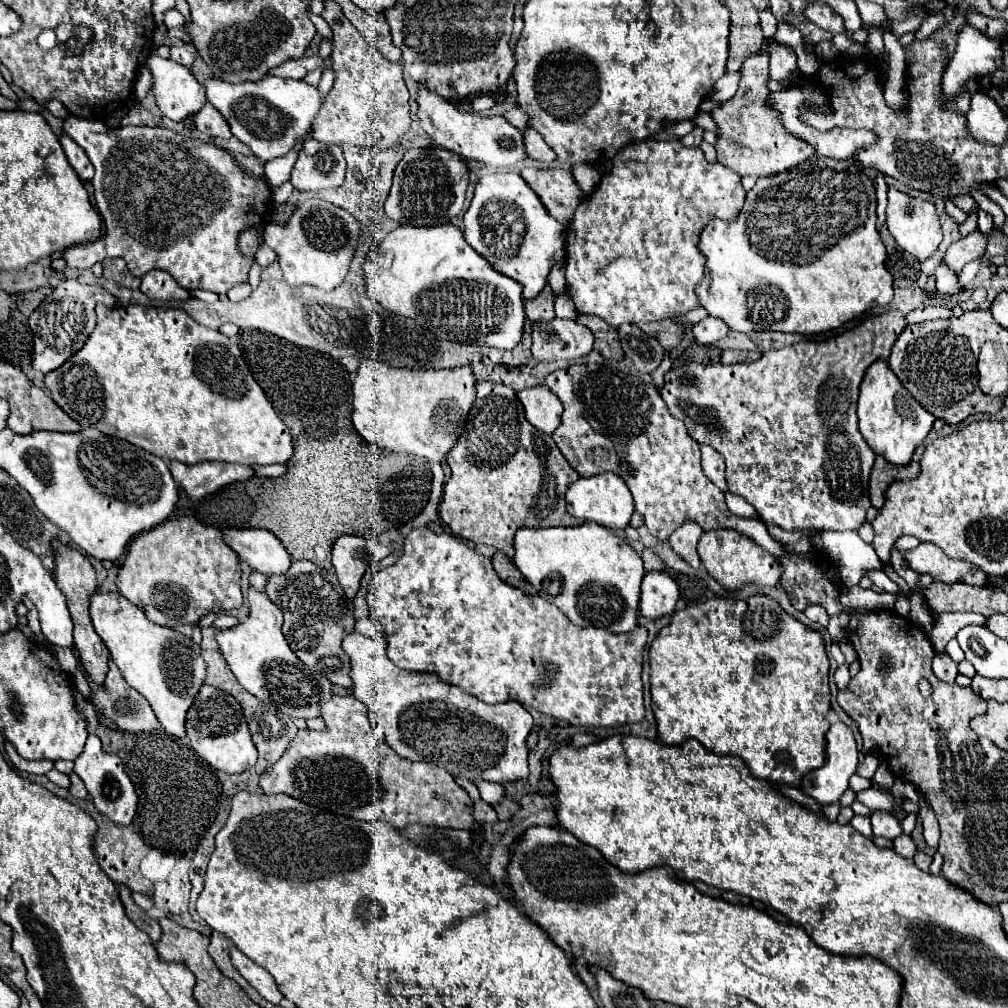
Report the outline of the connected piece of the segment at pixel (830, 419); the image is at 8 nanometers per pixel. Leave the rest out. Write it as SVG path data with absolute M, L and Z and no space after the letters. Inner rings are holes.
M887 311L883 315L873 315L869 319L865 319L859 327L845 331L843 335L831 337L827 341L801 341L777 351L767 351L763 353L763 357L759 361L753 363L737 363L737 365L701 365L701 363L691 363L679 369L671 369L665 373L665 387L661 389L661 395L671 411L671 415L675 415L677 419L681 419L689 431L689 435L699 443L699 445L711 445L715 451L719 451L725 459L725 479L729 485L729 491L733 491L735 495L745 497L755 511L759 513L759 517L763 521L771 521L777 523L779 527L793 531L793 529L829 529L829 531L855 531L863 525L867 509L871 507L869 503L869 493L867 493L867 483L869 483L869 473L875 461L875 453L871 451L871 447L865 443L863 435L857 429L857 393L859 393L859 383L867 371L867 367L879 359L887 359L891 353L893 343L897 341L897 337L903 333L903 329L907 327L905 315L899 311Z

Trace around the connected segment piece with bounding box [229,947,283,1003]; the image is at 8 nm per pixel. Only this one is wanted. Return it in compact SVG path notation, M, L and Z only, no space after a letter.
M235 947L229 949L231 953L231 963L235 965L235 969L241 973L241 977L269 1003L279 1003L283 999L281 991L275 985L275 979L269 971L265 971L263 967L255 965L251 959L247 959L243 953L239 953Z

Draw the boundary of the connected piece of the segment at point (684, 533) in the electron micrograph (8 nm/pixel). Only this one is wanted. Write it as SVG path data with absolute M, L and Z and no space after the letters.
M685 523L681 529L677 529L671 537L669 537L669 545L671 549L681 555L681 559L685 559L693 569L701 567L699 555L697 555L697 543L701 537L701 527L697 527L697 523Z

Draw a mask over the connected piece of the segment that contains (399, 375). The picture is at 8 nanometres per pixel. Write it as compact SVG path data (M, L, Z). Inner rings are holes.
M365 359L357 369L351 389L351 421L363 439L393 453L415 453L421 459L437 459L437 463L443 463L449 447L453 447L465 427L475 399L475 377L469 367L415 371L389 367L377 359ZM407 411L413 411L413 415L407 415Z

